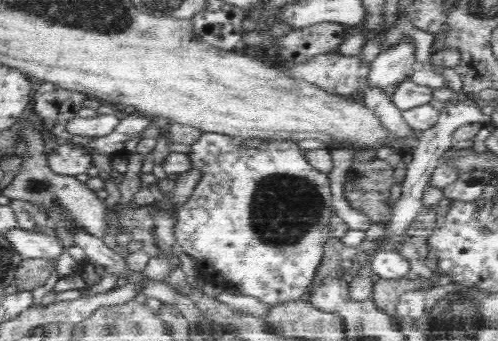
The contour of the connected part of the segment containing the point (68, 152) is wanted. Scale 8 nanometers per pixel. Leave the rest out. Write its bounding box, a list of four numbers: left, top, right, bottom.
[46,143,91,176]

